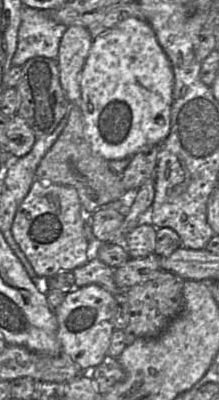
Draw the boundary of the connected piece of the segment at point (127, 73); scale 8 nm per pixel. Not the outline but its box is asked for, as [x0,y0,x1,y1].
[79,18,174,161]

